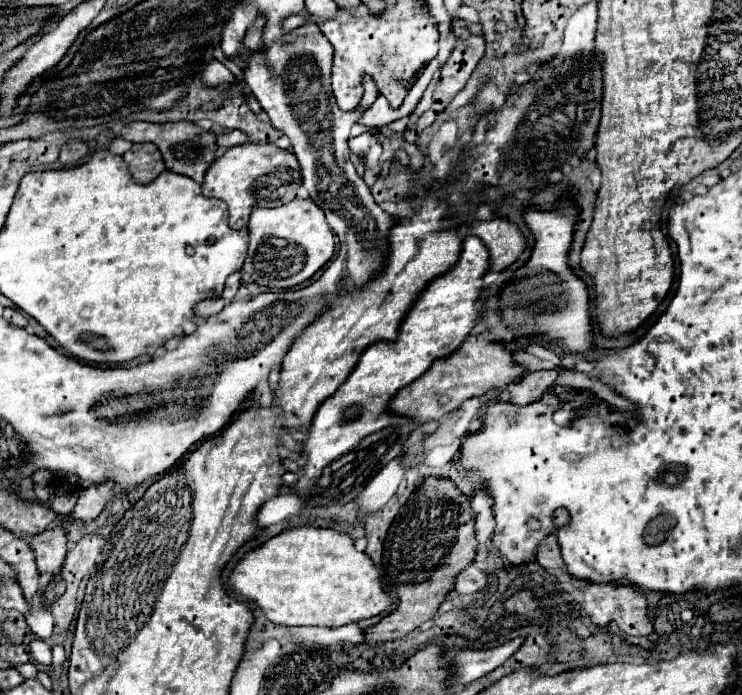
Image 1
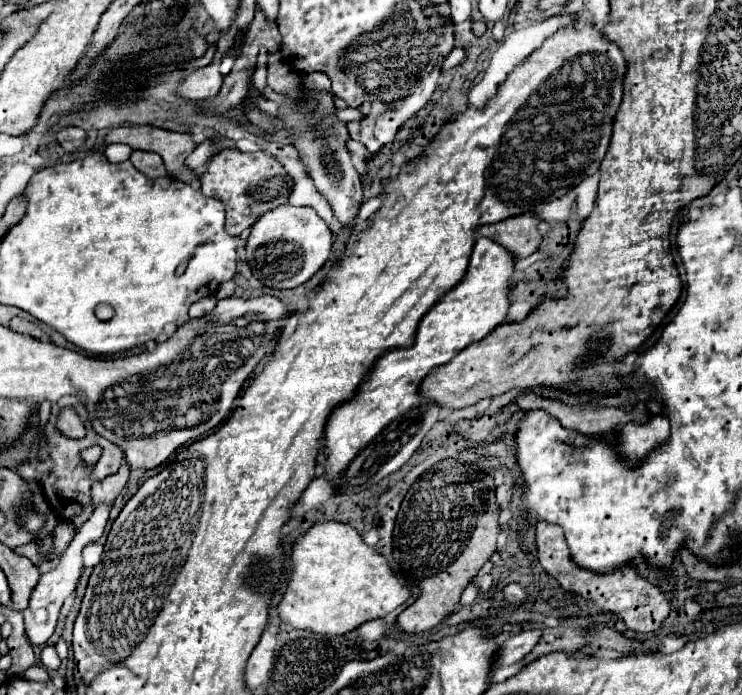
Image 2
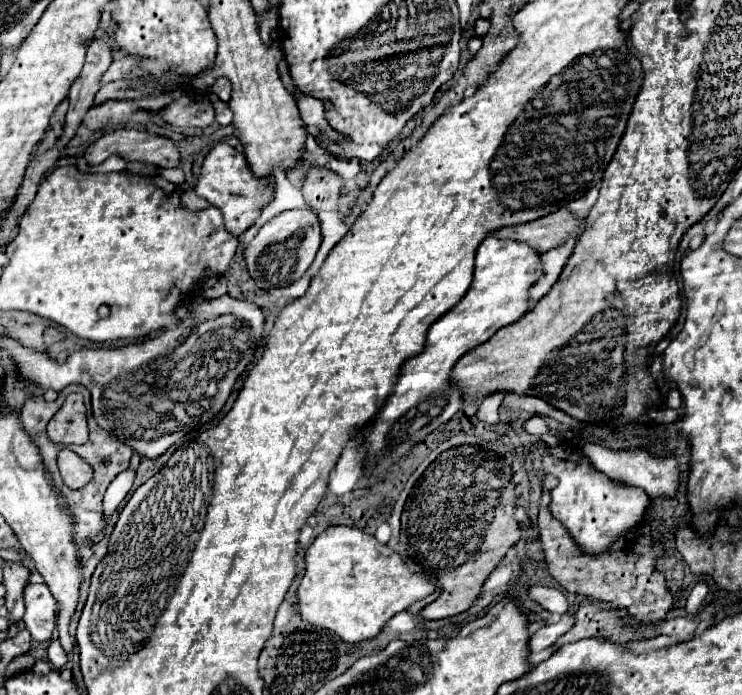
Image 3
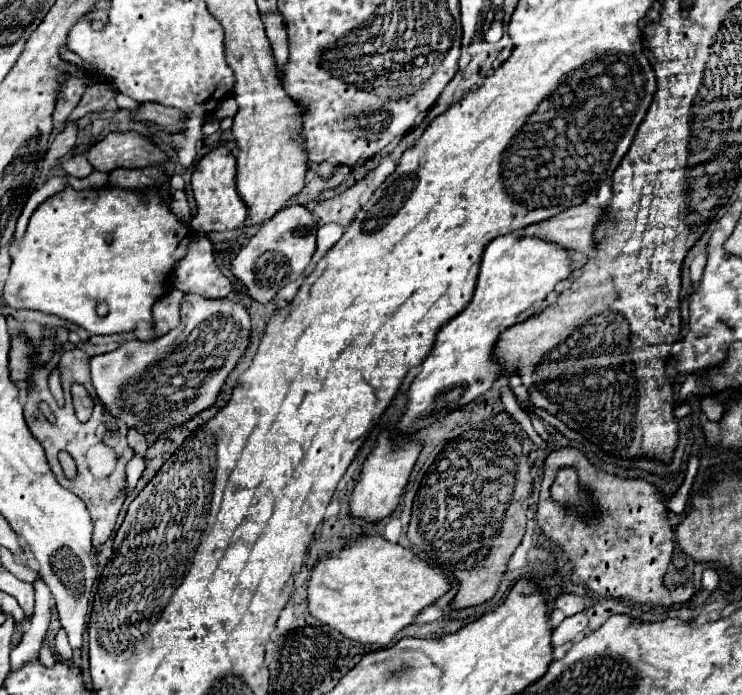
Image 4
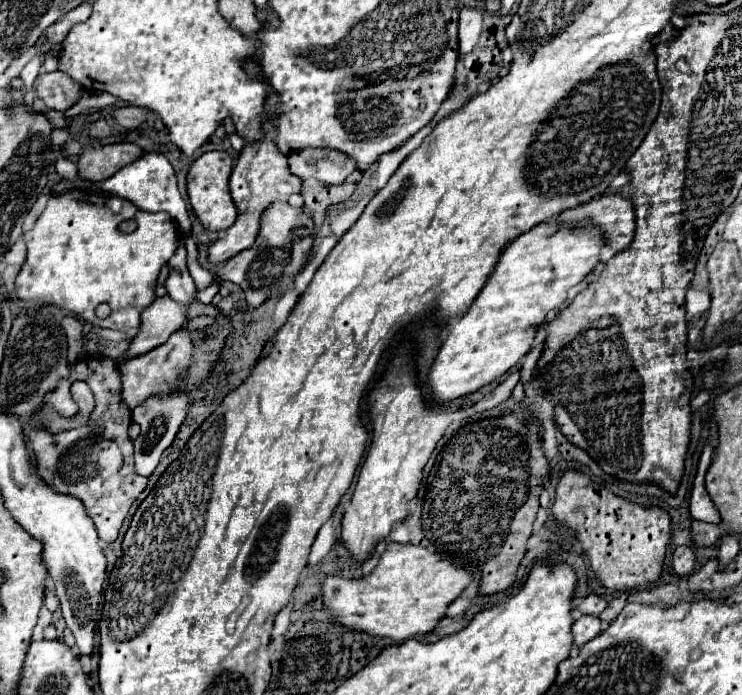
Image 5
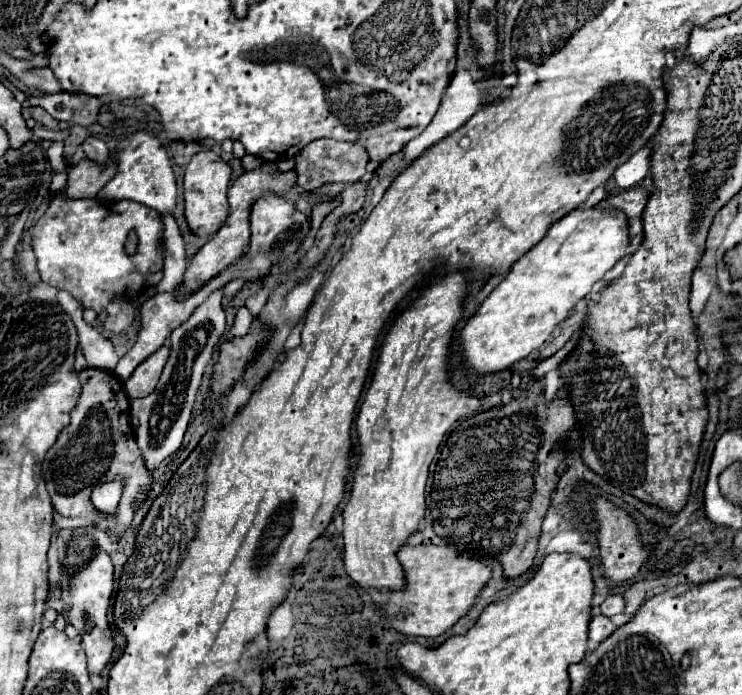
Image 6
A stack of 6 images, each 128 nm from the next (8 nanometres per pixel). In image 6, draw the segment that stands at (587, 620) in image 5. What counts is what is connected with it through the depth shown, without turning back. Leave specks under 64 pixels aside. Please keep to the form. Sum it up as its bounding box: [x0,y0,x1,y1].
[588,616,616,650]

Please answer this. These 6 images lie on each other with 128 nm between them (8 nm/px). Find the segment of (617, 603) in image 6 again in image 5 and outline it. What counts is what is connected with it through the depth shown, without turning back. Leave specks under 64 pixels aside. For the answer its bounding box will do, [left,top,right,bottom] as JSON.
[574,594,606,616]

